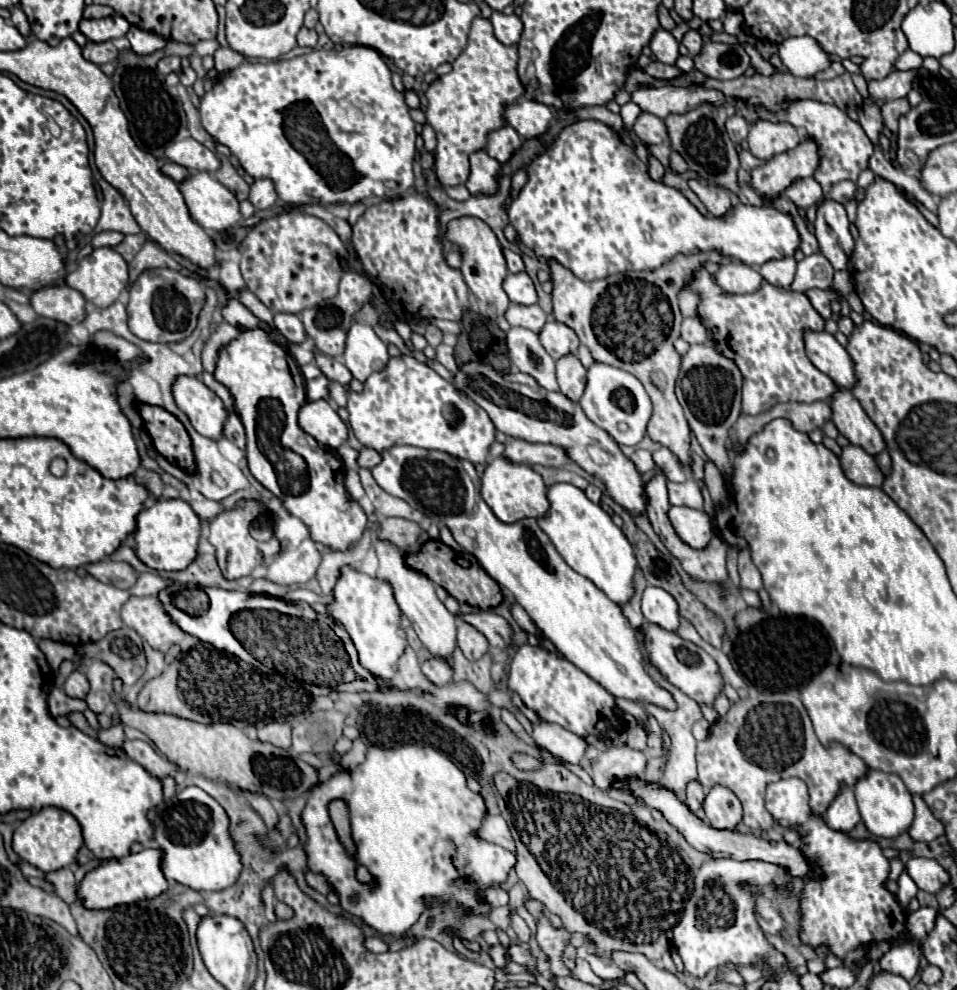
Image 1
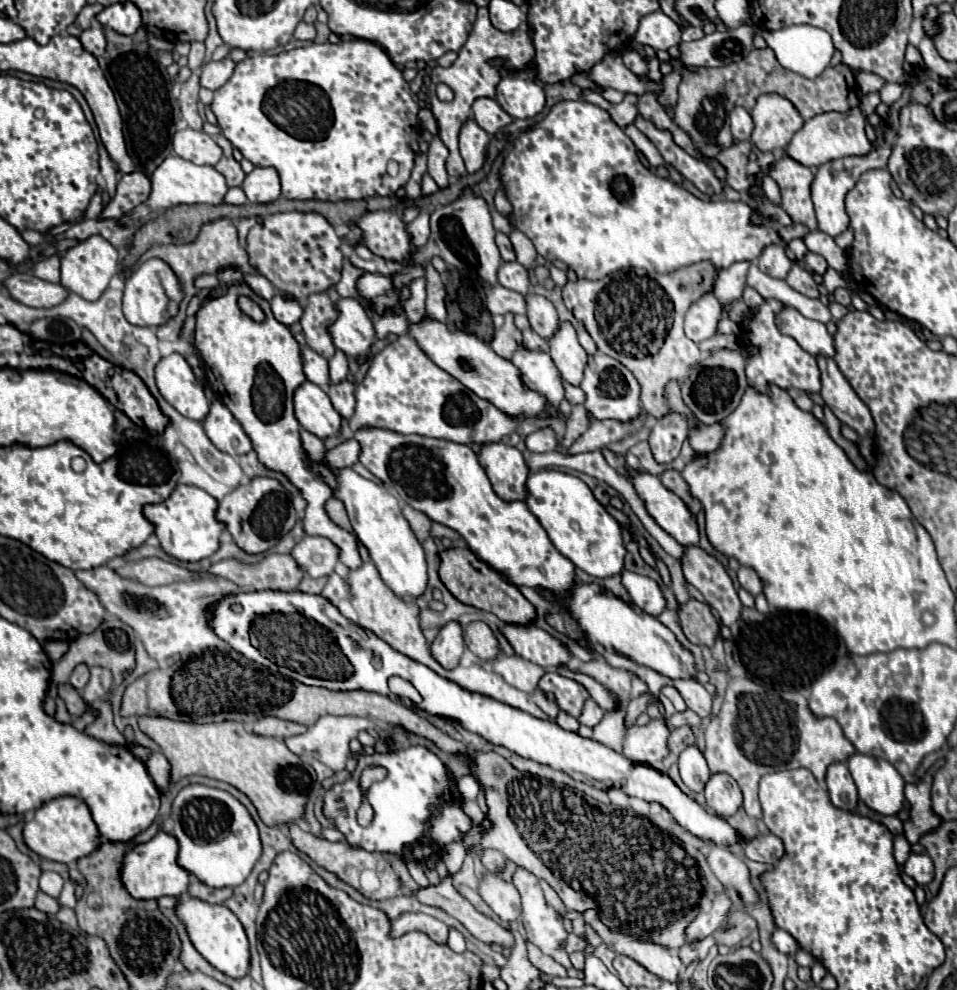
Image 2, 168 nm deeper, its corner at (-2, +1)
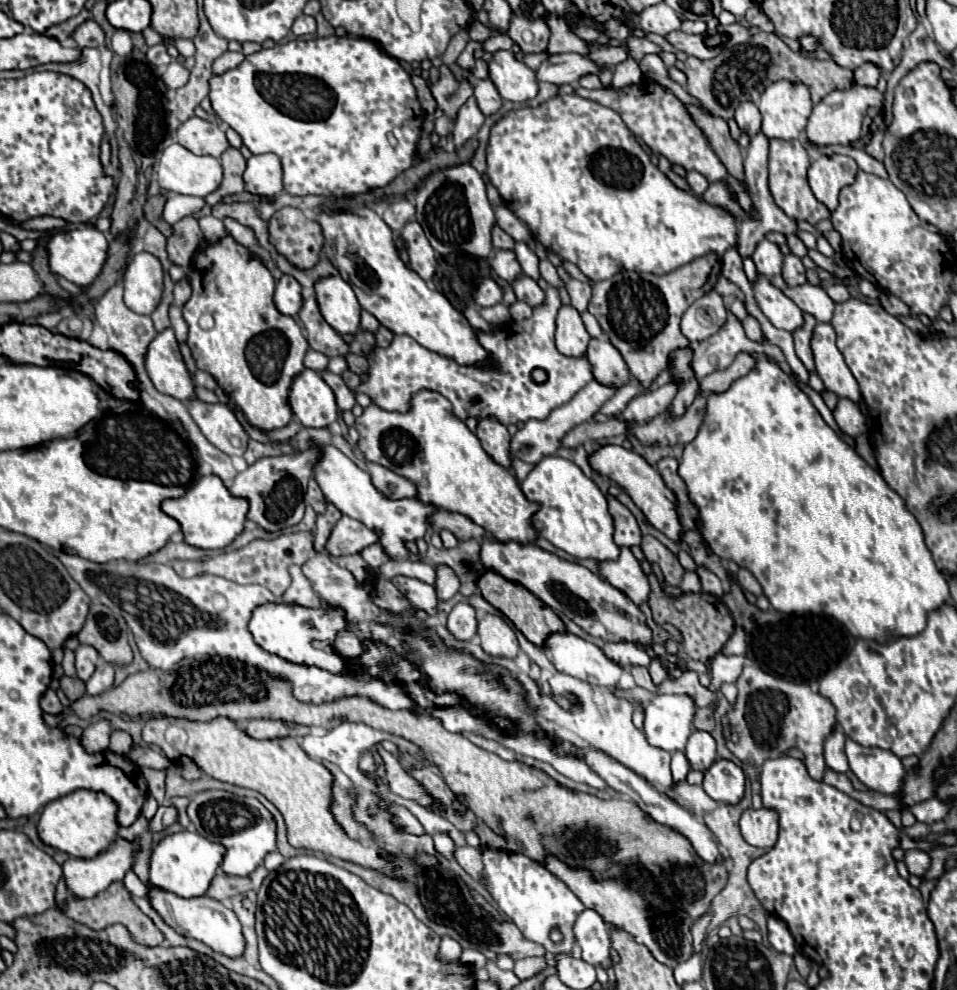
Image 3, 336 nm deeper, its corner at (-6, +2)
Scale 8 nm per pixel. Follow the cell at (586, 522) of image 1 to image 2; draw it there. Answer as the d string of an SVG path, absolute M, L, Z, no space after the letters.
M538 471L528 477L526 505L540 521L554 547L578 569L596 579L620 575L624 569L626 547L618 521L596 501L584 481L562 471Z

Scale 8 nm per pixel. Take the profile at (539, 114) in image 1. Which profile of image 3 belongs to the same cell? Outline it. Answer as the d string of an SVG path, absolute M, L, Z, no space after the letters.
M498 50L488 62L488 74L504 100L526 102L538 94L538 80L512 50Z

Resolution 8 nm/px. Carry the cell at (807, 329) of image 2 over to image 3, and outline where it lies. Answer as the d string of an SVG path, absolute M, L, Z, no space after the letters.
M758 274L752 290L758 308L776 328L794 332L798 326L802 326L802 310L780 288L774 288L774 284L770 284L770 278Z

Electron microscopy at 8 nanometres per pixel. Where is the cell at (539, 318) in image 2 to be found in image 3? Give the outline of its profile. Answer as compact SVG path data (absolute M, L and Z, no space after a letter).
M522 274L518 276L514 282L512 282L512 288L514 288L514 294L518 292L518 300L530 304L532 308L534 306L540 306L544 302L544 290L536 284L536 280L532 280L530 276Z

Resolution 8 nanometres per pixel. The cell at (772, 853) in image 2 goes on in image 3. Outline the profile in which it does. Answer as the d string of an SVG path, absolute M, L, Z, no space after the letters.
M748 808L742 812L740 830L748 844L758 848L772 848L778 838L778 812L772 808Z

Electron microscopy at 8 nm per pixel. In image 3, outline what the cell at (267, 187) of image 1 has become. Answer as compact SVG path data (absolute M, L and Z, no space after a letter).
M276 154L250 156L244 172L246 190L254 196L276 196L282 188L282 166Z

